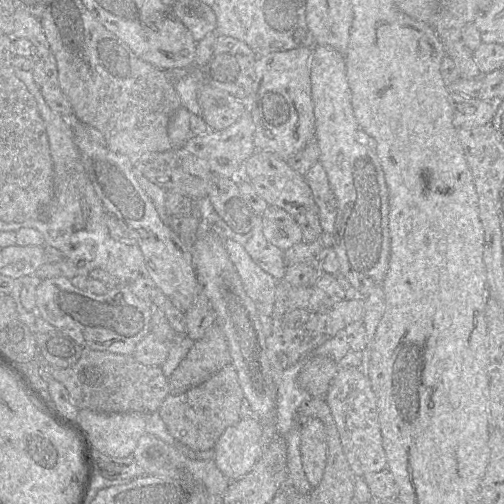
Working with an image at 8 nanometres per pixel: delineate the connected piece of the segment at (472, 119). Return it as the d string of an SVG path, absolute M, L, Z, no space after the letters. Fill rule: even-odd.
M452 91L451 102L454 111L454 126L457 129L474 128L490 123L501 101L497 98L485 101Z

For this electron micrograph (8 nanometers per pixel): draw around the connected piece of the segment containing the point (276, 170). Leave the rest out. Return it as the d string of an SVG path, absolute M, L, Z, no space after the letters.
M257 150L244 163L243 176L269 206L279 207L295 219L302 229L302 242L314 242L324 233L320 224L319 208L313 198L311 188L304 176L295 172L287 161L282 160L271 151Z

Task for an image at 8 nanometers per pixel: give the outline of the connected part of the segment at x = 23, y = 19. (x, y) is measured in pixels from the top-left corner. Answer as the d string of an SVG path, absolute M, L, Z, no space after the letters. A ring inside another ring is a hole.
M16 10L14 15L14 30L10 36L12 39L27 39L35 47L36 58L42 58L51 53L50 46L39 19L29 13Z

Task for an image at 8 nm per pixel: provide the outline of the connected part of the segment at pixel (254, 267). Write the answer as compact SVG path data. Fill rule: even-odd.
M227 239L226 250L243 283L247 295L255 303L266 336L272 332L271 315L278 282L261 269L238 242Z

